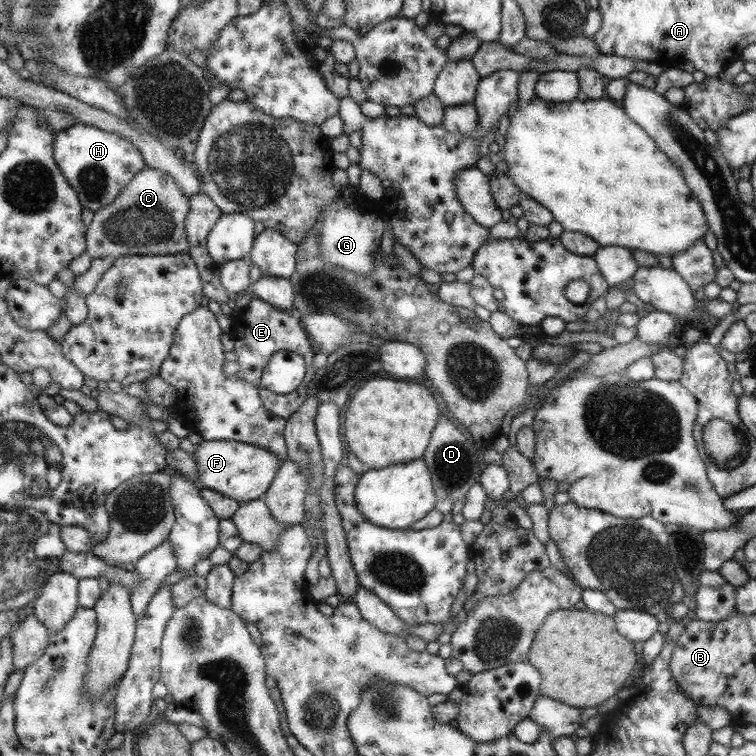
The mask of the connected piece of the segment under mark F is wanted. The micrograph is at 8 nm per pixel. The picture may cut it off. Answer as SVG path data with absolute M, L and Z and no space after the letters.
M202 440L194 445L192 454L200 484L239 504L263 498L276 470L280 468L279 458L272 451L249 443Z

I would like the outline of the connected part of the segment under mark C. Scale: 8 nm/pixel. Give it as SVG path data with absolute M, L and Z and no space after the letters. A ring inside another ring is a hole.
M146 166L124 186L115 201L94 213L88 225L86 253L92 259L185 253L188 241L184 220L191 208L188 197L169 174Z

